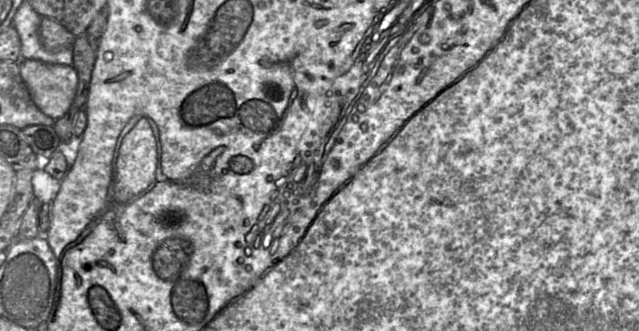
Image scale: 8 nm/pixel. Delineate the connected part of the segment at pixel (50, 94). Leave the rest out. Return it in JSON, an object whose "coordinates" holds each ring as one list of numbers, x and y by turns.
{"coordinates":[[35,59,21,60,19,65,21,78,40,111,55,121,64,116,77,91,75,68]]}

